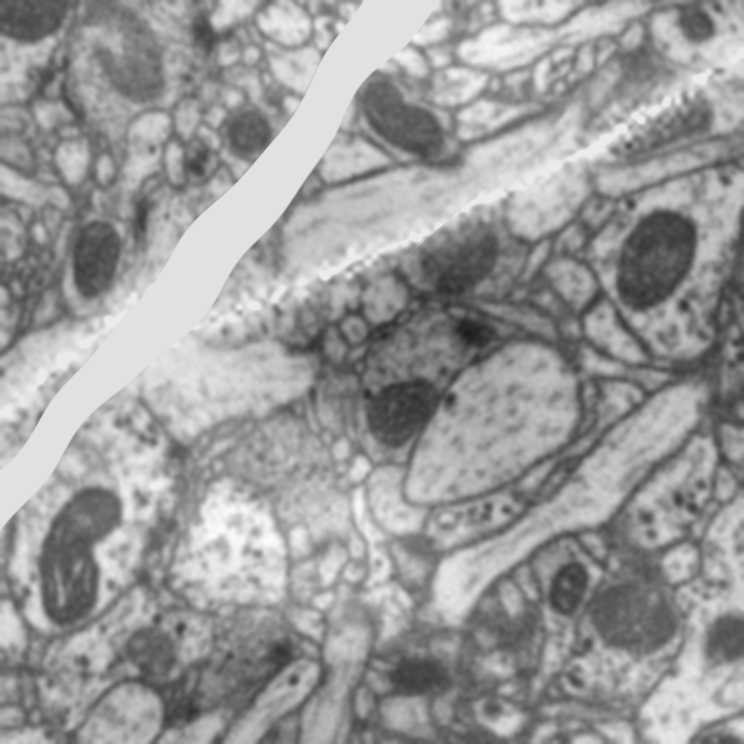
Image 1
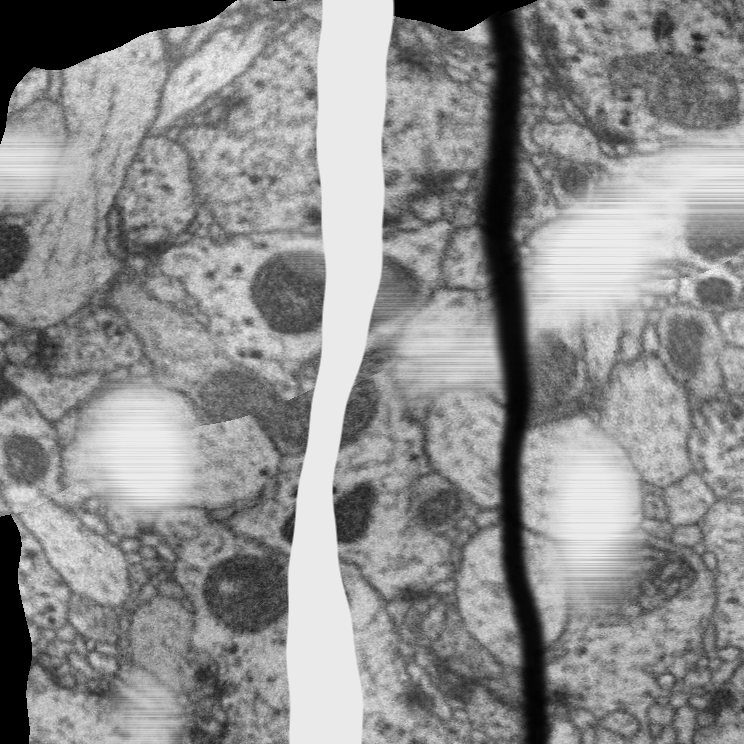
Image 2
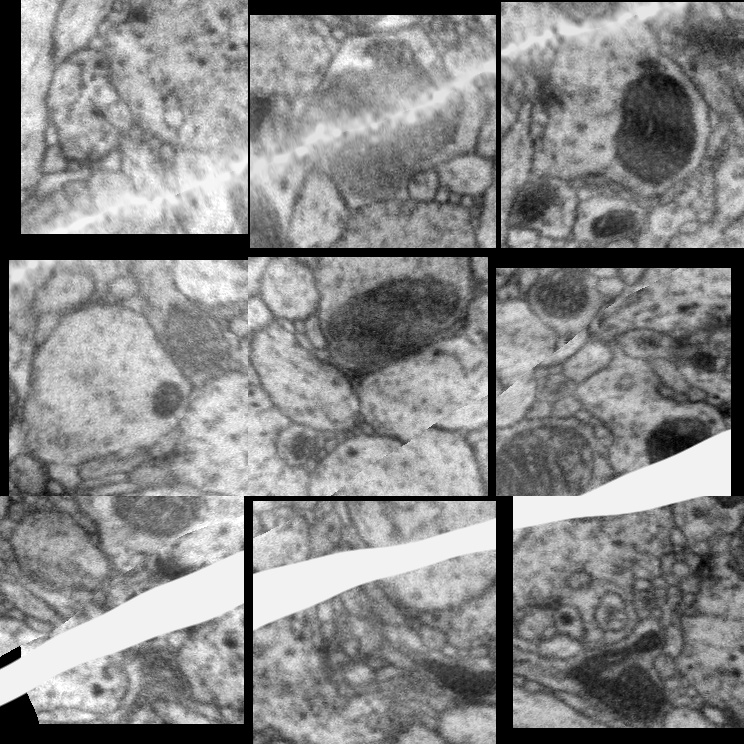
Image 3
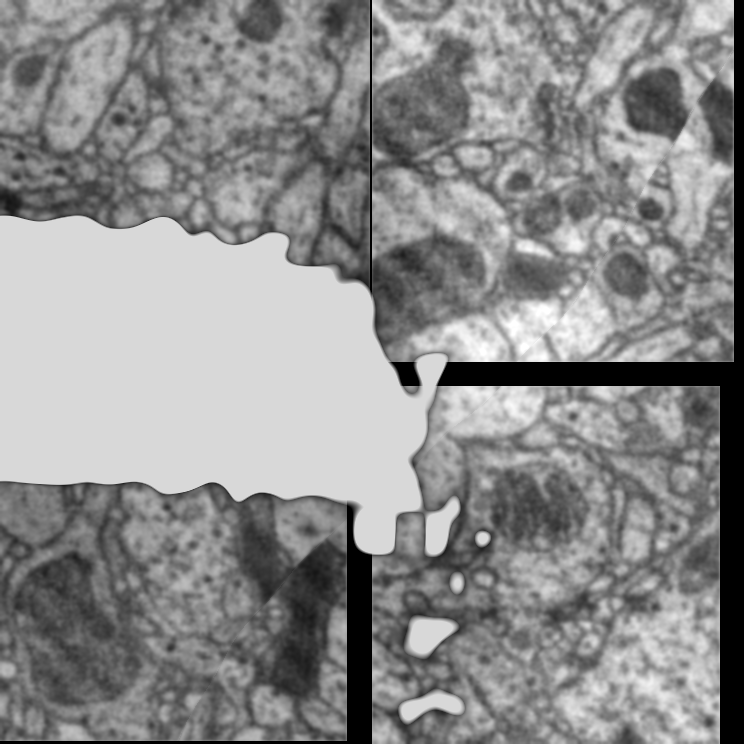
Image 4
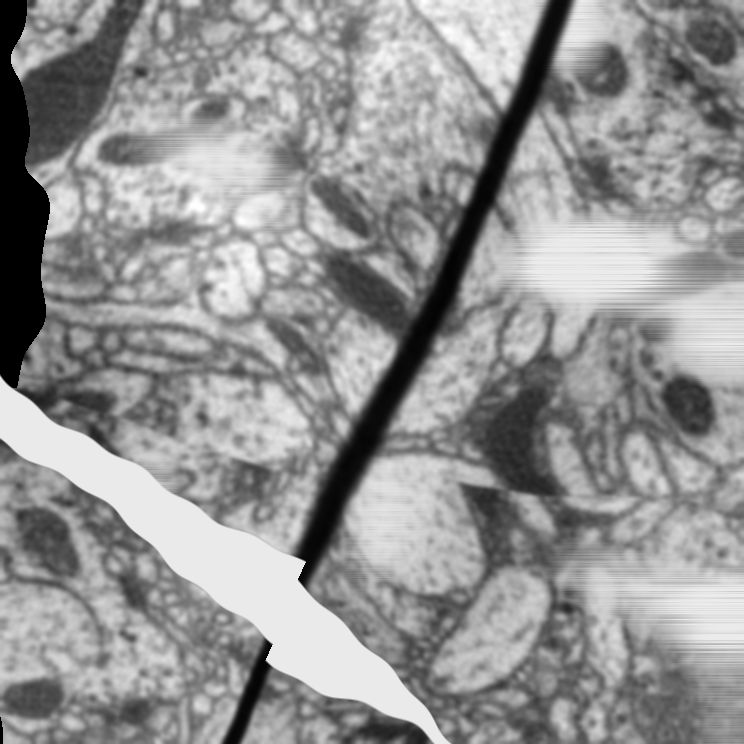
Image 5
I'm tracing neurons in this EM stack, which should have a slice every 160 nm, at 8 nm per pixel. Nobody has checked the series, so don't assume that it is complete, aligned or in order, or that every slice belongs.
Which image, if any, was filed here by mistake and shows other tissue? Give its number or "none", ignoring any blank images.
1

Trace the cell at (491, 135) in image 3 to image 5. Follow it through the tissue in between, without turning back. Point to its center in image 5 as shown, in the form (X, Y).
(415, 238)

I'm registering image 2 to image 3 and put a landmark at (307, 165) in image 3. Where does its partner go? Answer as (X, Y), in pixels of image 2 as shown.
(465, 235)

